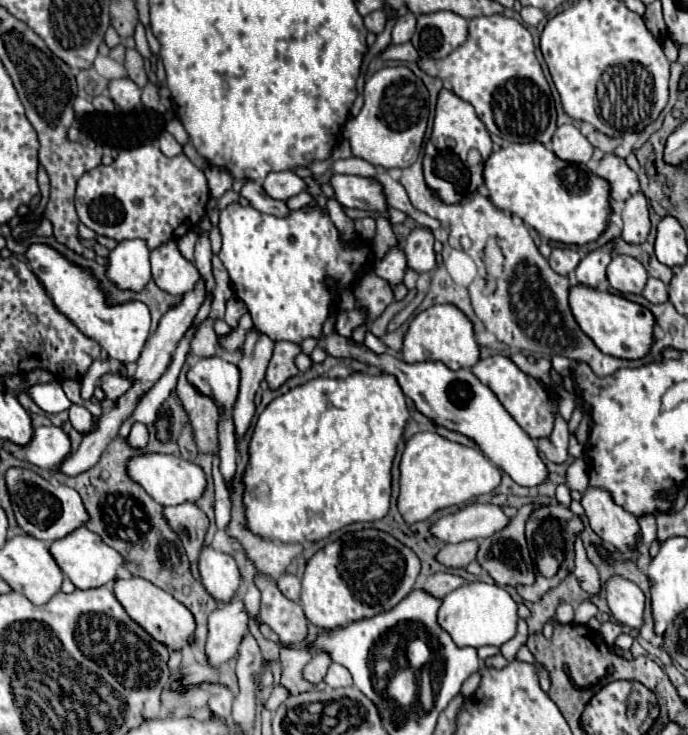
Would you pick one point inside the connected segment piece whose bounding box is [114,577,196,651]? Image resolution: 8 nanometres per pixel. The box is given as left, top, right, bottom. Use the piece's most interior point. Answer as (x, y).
(157, 612)

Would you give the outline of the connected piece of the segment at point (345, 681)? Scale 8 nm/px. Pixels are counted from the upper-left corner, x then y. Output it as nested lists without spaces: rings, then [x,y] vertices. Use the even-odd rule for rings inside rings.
[[[332,663],[328,667],[324,683],[330,685],[330,687],[350,687],[352,685],[352,675],[350,675],[350,671],[346,667],[342,667],[338,663]]]

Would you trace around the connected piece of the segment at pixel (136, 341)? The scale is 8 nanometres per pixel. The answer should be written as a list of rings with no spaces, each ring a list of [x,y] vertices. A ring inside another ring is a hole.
[[[32,245],[26,251],[26,259],[34,275],[44,283],[48,295],[52,297],[54,305],[90,339],[98,341],[100,347],[108,353],[110,359],[118,359],[122,365],[136,363],[144,343],[150,335],[150,313],[148,307],[140,301],[108,307],[104,303],[104,295],[98,289],[94,277],[82,269],[68,263],[60,253],[46,245]]]

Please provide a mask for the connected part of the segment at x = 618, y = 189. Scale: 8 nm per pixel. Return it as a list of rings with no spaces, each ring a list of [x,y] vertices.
[[[614,153],[604,155],[598,161],[596,173],[610,181],[612,199],[616,199],[616,201],[626,201],[628,197],[632,197],[640,189],[636,173],[626,165],[626,161],[622,157],[618,157]]]

